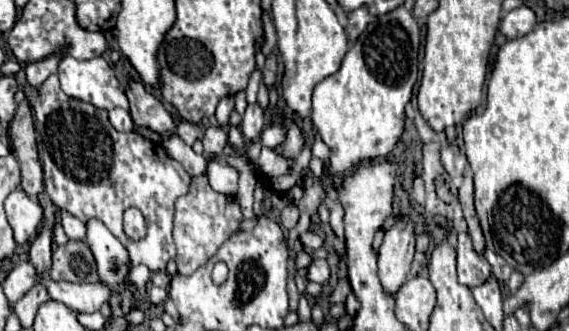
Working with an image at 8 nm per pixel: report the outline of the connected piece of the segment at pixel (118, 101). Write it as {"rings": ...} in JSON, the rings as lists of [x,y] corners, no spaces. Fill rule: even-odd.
{"rings":[[[65,55],[59,61],[59,81],[61,89],[69,97],[89,101],[101,109],[129,109],[129,102],[115,77],[115,71],[103,57],[79,61]]]}

